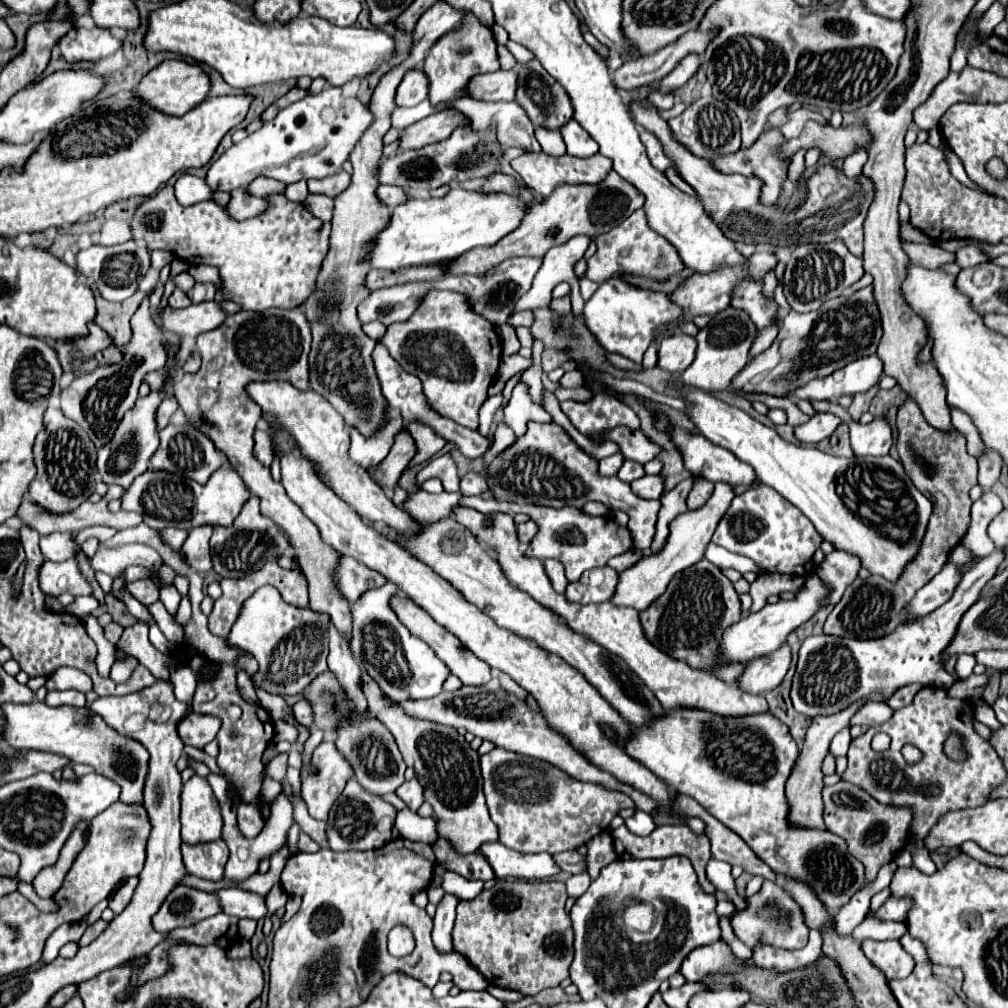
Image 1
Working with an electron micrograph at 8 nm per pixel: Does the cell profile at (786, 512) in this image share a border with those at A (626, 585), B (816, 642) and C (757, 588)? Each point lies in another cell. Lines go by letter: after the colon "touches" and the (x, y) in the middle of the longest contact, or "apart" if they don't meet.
A: touches (721, 518)
B: apart
C: touches (783, 573)

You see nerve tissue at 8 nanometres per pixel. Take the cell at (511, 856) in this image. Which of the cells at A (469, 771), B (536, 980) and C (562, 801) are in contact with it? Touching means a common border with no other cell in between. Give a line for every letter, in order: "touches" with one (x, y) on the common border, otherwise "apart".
A: touches (485, 842)
B: touches (511, 878)
C: touches (523, 851)

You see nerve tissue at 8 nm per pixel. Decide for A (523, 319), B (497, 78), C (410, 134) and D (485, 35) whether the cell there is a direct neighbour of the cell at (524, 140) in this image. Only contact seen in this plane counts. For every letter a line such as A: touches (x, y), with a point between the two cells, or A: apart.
A: apart
B: touches (489, 100)
C: touches (463, 113)
D: touches (457, 99)

